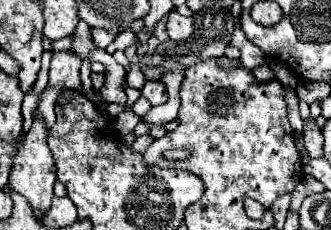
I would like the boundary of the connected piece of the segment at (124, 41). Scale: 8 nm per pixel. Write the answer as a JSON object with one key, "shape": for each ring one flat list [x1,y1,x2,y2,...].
{"shape":[[126,30,119,33,117,38,106,47,106,50,109,54,113,54,116,50,124,51,136,40,138,40,136,34,131,30]]}

